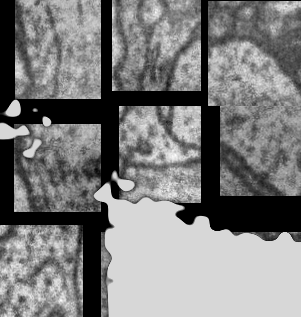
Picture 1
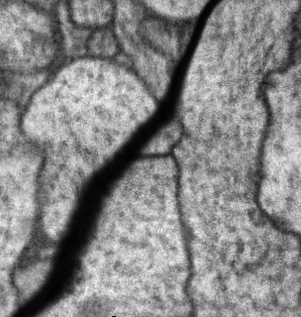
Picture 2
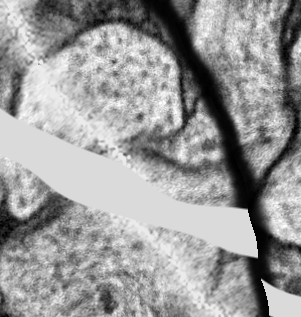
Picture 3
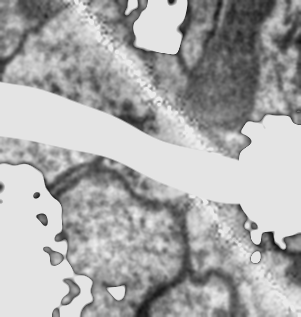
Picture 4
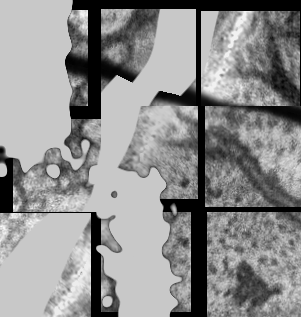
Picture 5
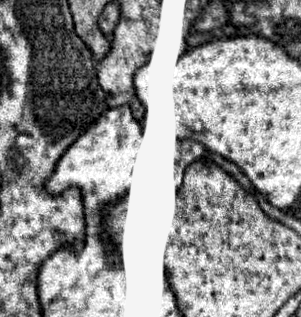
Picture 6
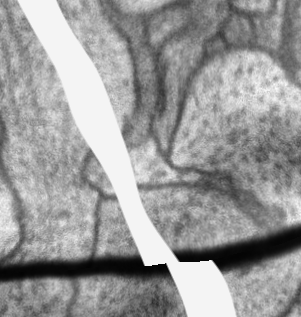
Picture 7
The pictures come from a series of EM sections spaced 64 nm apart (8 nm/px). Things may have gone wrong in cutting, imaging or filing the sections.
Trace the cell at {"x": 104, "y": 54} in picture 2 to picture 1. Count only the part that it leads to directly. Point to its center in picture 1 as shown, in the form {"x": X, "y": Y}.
{"x": 220, "y": 27}

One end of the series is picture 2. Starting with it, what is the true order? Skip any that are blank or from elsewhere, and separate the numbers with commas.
2, 7, 5, 1, 3, 4, 6

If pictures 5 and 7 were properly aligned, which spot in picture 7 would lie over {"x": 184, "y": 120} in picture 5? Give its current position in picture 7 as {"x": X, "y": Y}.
{"x": 175, "y": 168}

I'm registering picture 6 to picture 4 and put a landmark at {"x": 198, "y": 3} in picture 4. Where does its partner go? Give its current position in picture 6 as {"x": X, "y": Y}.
{"x": 90, "y": 7}

